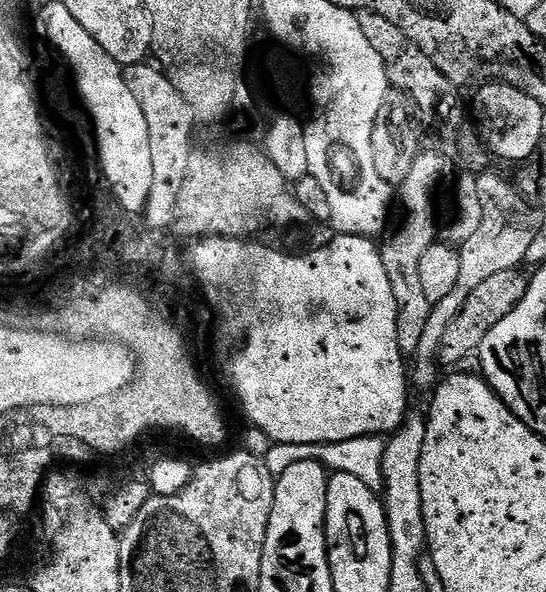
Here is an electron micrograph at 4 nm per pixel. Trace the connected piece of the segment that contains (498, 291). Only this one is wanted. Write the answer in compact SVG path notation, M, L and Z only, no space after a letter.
M515 269L492 273L488 277L484 277L484 281L480 281L480 285L476 285L476 289L472 289L468 293L464 305L456 313L456 317L452 317L448 329L444 329L444 337L438 346L437 362L439 364L458 363L461 359L468 358L469 355L471 358L489 331L504 316L512 313L512 309L520 302L522 295L526 292L528 282L527 276L525 274L522 276L520 272L521 270Z

